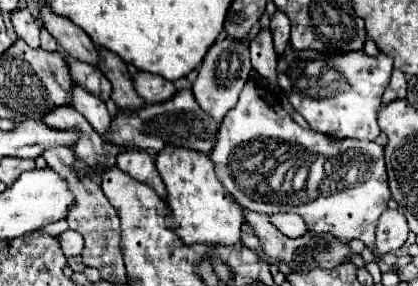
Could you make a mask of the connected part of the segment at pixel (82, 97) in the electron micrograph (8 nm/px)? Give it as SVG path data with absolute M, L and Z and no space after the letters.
M74 86L74 104L72 106L90 122L90 126L100 136L108 134L112 118L110 118L108 110L106 110L106 104L100 98L96 98L94 94L90 94L90 92Z

